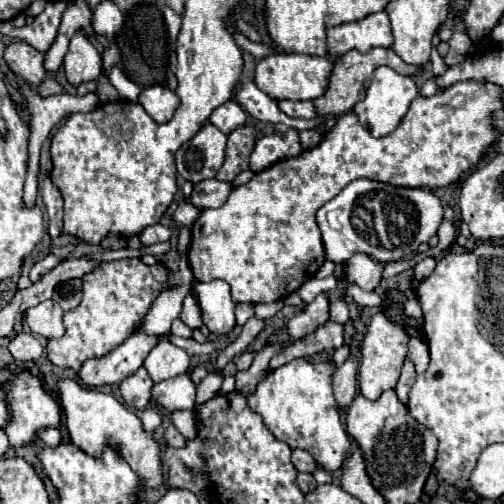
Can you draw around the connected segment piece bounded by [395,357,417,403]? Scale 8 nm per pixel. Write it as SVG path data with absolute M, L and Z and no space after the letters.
M405 357L403 369L401 369L401 377L399 377L397 387L395 387L395 393L397 393L399 401L407 403L407 393L409 393L411 385L415 383L415 377L417 377L417 373L415 373L415 365L413 365L413 361L411 361L409 357Z

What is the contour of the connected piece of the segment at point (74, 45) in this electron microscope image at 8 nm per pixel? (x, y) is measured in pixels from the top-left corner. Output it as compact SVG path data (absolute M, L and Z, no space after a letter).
M79 31L71 37L69 51L63 59L65 77L71 85L81 85L87 81L97 81L101 75L101 55L87 41L85 33Z

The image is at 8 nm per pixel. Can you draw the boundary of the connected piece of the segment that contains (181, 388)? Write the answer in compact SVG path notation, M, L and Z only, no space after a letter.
M179 375L157 383L151 395L169 411L191 409L191 405L195 405L195 385L189 375Z

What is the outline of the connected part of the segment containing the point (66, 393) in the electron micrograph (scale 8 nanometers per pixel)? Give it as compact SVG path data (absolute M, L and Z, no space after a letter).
M69 377L67 379L57 379L57 391L59 391L59 403L63 407L67 431L71 435L71 441L79 449L99 457L99 453L107 445L119 445L121 457L129 461L129 465L141 477L143 485L147 485L147 487L159 487L161 485L161 481L163 481L161 447L153 439L151 433L143 431L143 425L133 411L127 411L113 395L101 393L97 389L83 387Z

